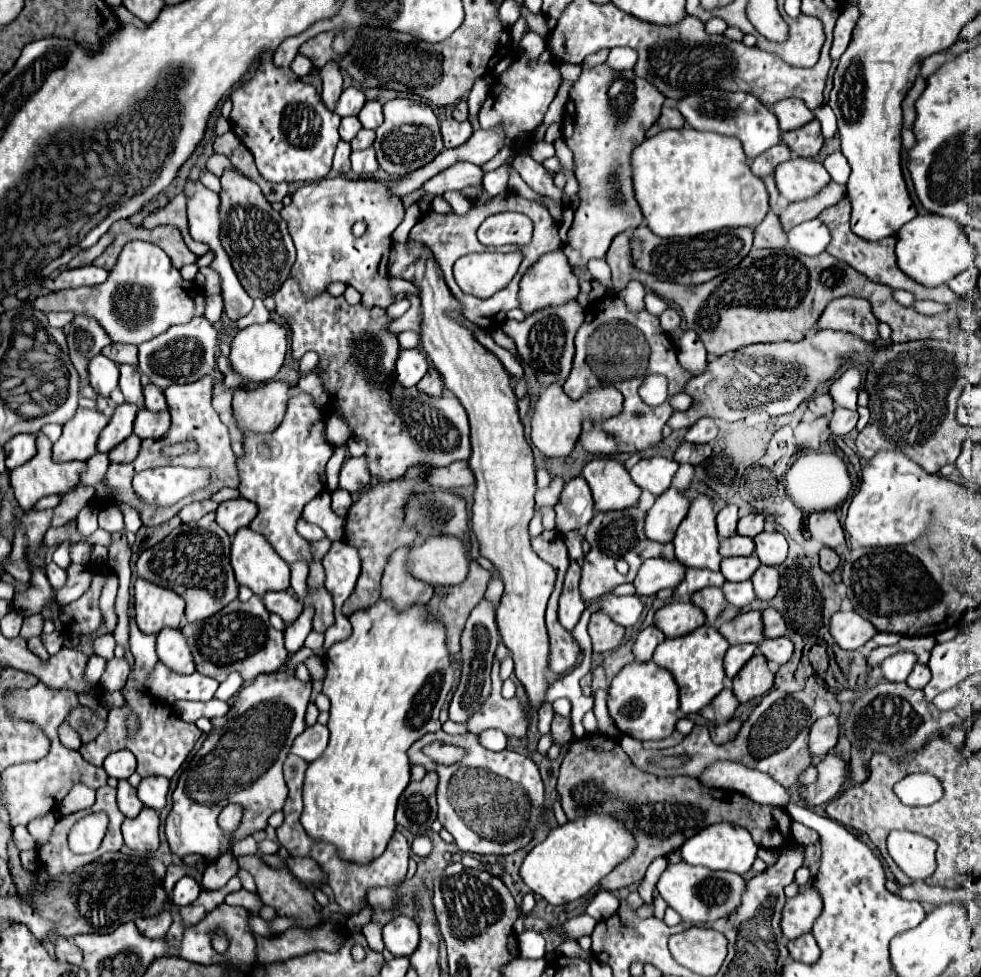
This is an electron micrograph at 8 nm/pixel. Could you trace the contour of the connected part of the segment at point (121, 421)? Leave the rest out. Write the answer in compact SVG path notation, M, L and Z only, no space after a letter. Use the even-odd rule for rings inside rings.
M123 403L115 409L109 425L101 431L97 453L109 453L113 447L117 447L123 439L127 439L133 433L133 421L137 415L137 407L131 403Z

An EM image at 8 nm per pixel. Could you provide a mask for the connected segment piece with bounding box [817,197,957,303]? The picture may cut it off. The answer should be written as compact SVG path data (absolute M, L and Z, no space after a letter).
M843 197L841 203L821 211L821 215L817 215L829 229L831 233L831 243L827 245L827 253L849 263L853 269L857 269L859 273L863 273L865 277L869 277L871 281L875 283L883 283L883 285L889 285L893 289L905 289L909 293L913 293L917 299L931 299L931 301L939 301L939 303L953 303L957 295L953 295L953 291L949 291L947 285L941 285L937 289L929 289L929 287L923 287L919 285L917 281L909 279L899 267L897 267L897 259L895 259L895 243L897 243L897 237L891 235L887 239L881 239L881 241L865 241L861 237L857 237L853 231L851 231L851 225L849 225L849 217L851 217L851 203L849 203L849 197Z

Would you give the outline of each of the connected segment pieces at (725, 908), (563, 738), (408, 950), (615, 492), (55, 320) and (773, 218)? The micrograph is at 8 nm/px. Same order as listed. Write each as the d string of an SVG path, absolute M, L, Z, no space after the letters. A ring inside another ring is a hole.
M685 861L677 865L667 865L663 871L657 891L667 901L669 907L673 907L685 923L699 925L699 923L713 923L721 917L731 915L741 905L741 895L745 893L745 879L737 873L729 871L711 871L705 867L693 867Z
M555 715L553 723L551 723L551 737L553 737L553 743L565 745L571 739L571 723L569 723L569 719L565 719L561 715Z
M405 915L395 917L383 927L383 941L395 957L409 957L419 945L419 927Z
M599 457L585 465L583 477L593 493L597 511L619 511L637 505L641 489L631 483L623 463Z
M51 311L51 315L47 315L47 317L49 317L49 325L61 327L61 329L65 329L73 321L71 311Z
M769 211L765 215L765 219L755 227L755 239L753 245L755 247L769 247L769 249L779 249L785 247L787 243L787 233L781 231L781 223L779 217Z

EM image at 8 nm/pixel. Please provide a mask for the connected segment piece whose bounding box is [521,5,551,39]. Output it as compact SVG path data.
M521 5L521 17L527 21L527 27L535 33L539 33L543 39L551 35L551 29L547 27L547 19L543 13L531 13L525 5Z

